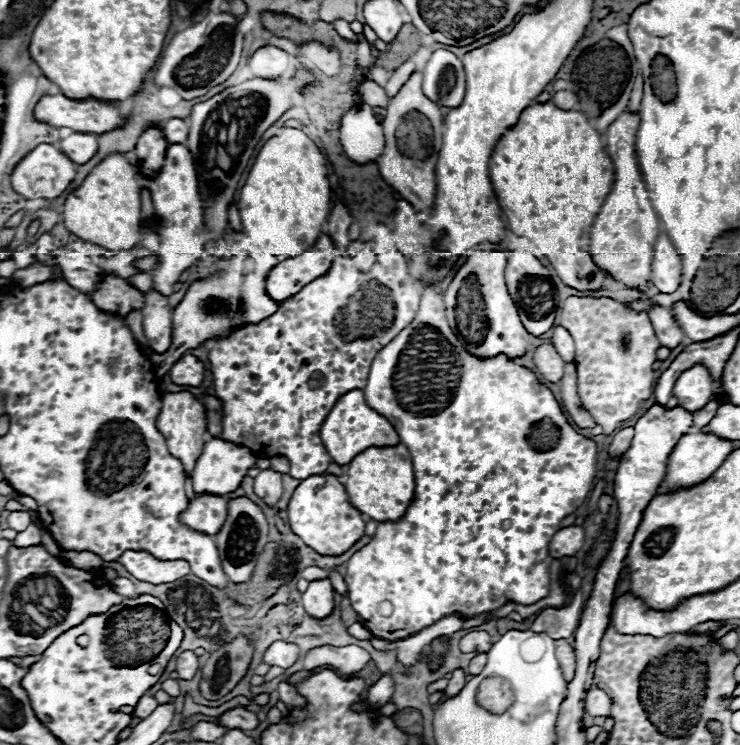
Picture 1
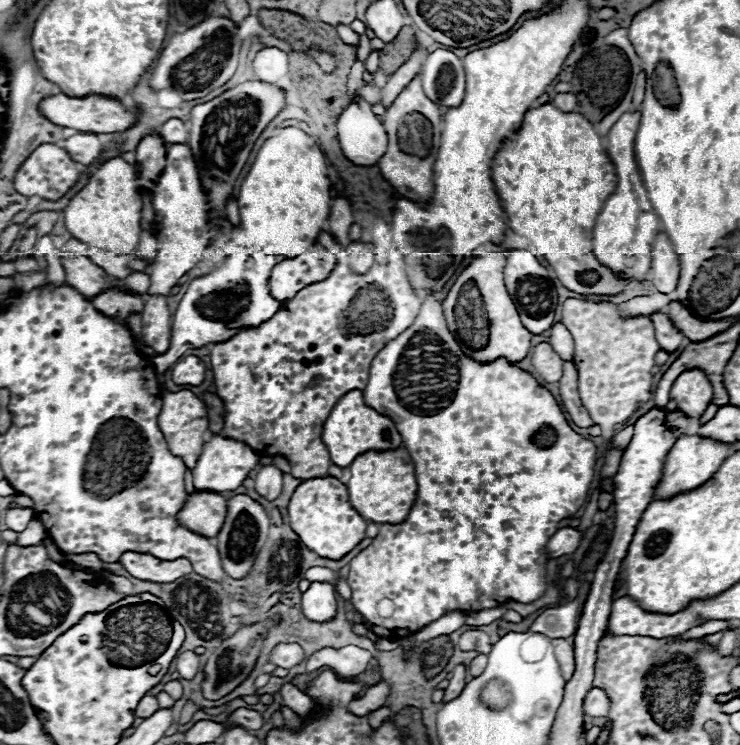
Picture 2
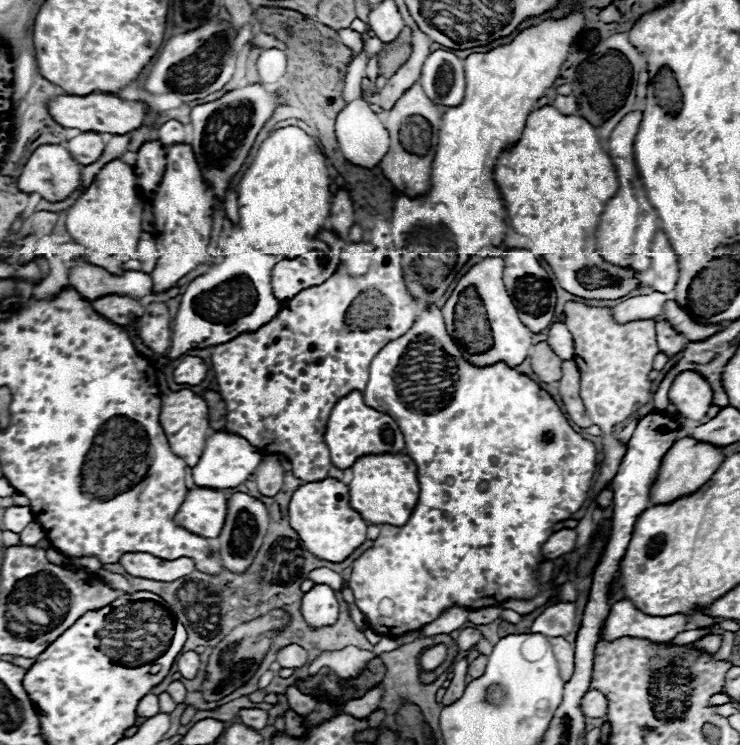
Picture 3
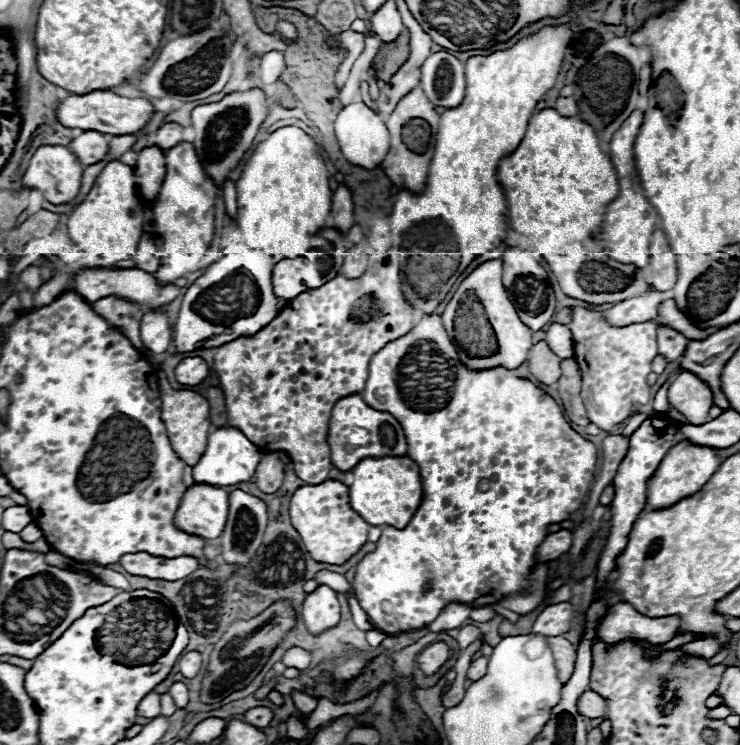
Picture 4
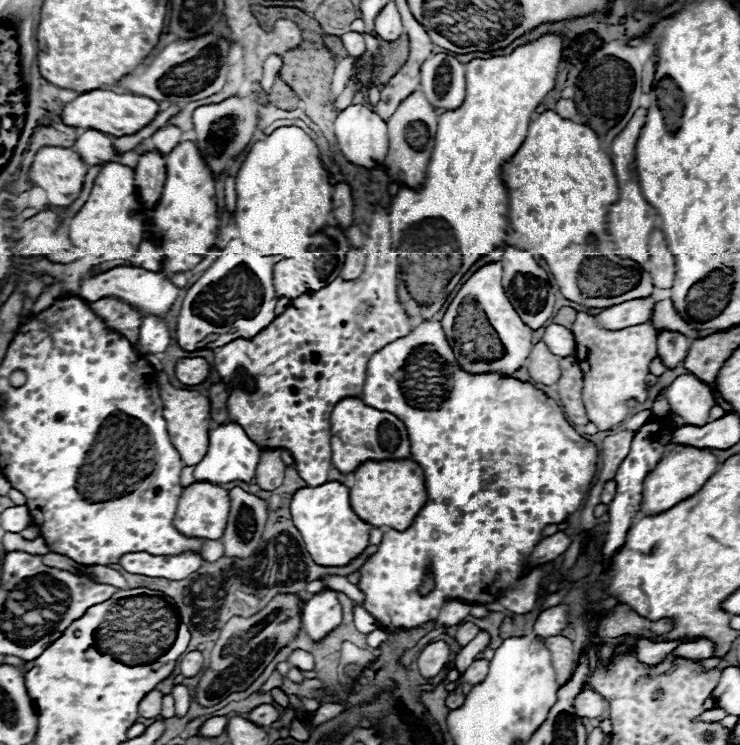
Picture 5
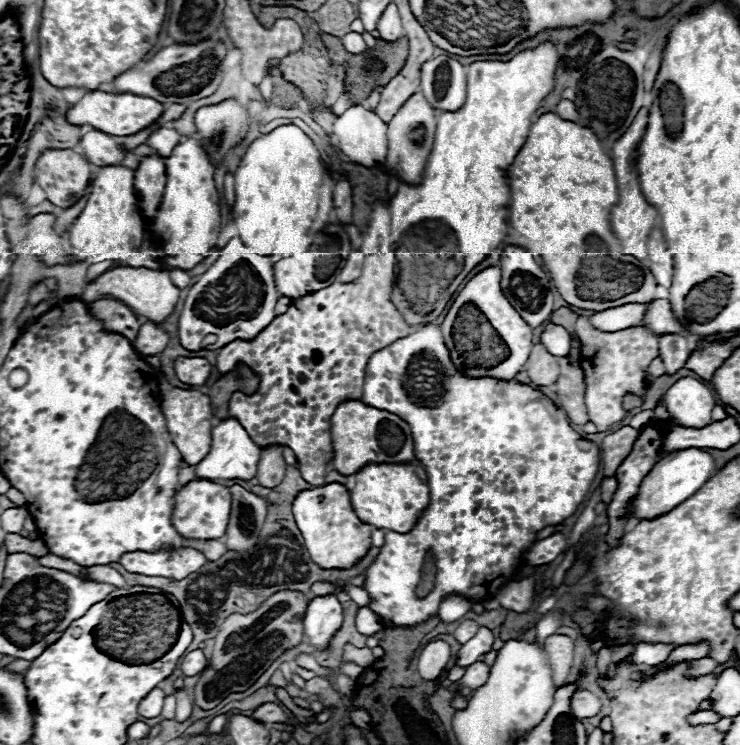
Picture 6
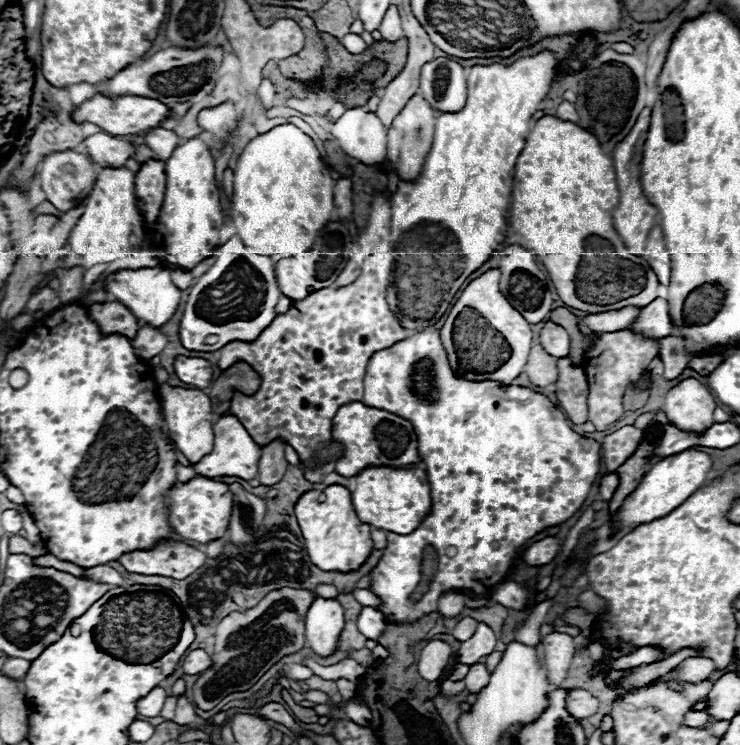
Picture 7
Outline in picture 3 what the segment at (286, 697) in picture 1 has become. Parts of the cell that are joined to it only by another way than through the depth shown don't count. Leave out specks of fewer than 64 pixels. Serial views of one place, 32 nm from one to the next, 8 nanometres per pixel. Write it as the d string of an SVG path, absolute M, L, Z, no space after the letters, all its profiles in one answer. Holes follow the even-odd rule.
M288 688L286 696L288 696L288 702L290 702L292 710L298 712L300 716L308 716L316 708L316 700L308 694L302 694L298 688Z

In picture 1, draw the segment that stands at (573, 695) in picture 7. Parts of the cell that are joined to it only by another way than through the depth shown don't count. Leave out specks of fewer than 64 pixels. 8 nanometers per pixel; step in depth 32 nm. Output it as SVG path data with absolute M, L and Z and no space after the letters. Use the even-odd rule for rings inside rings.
M592 688L584 700L584 710L590 716L608 716L612 708L612 702L608 698L608 694L600 688Z

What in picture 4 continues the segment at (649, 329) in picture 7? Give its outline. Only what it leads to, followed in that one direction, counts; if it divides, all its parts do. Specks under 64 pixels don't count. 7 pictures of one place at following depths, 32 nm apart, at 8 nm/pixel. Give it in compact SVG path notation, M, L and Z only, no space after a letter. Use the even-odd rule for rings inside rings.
M664 300L664 302L660 304L660 308L658 308L658 318L656 318L656 320L658 320L658 324L664 324L664 326L676 330L676 332L682 332L682 334L684 334L686 338L690 338L690 340L702 340L702 338L706 338L706 336L710 336L710 334L716 332L716 328L706 328L706 330L696 328L696 326L676 308L674 300Z

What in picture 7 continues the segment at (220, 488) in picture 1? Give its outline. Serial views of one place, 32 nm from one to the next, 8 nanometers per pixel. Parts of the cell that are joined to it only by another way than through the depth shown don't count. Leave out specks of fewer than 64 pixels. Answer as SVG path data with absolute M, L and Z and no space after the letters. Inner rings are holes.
M227 412L214 422L214 448L208 456L204 456L194 468L200 476L220 478L220 476L238 476L242 480L252 480L258 476L258 464L262 456L262 446L252 440L242 422Z

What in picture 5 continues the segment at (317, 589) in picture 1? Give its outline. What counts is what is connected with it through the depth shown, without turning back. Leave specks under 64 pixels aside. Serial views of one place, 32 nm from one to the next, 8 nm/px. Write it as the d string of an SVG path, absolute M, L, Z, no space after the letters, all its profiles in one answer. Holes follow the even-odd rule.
M334 590L312 596L302 610L302 624L306 634L316 642L328 636L342 622L342 606Z

